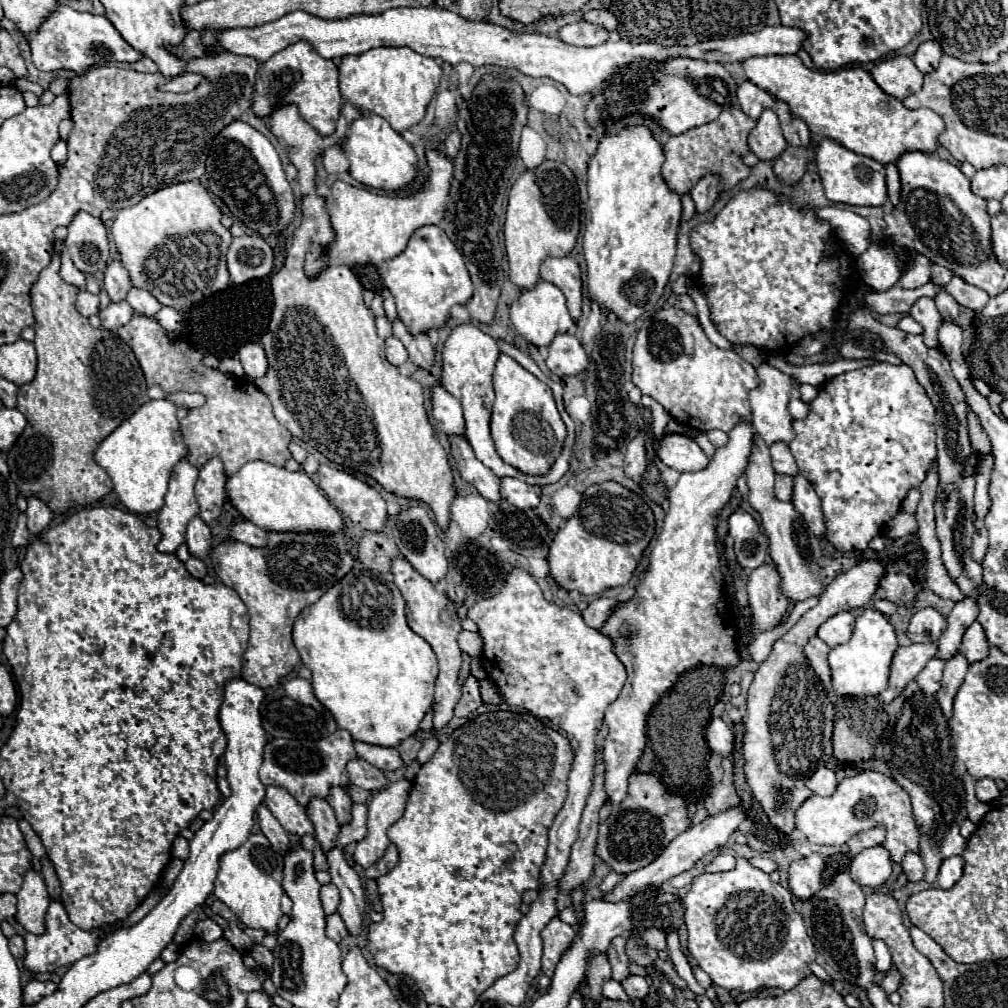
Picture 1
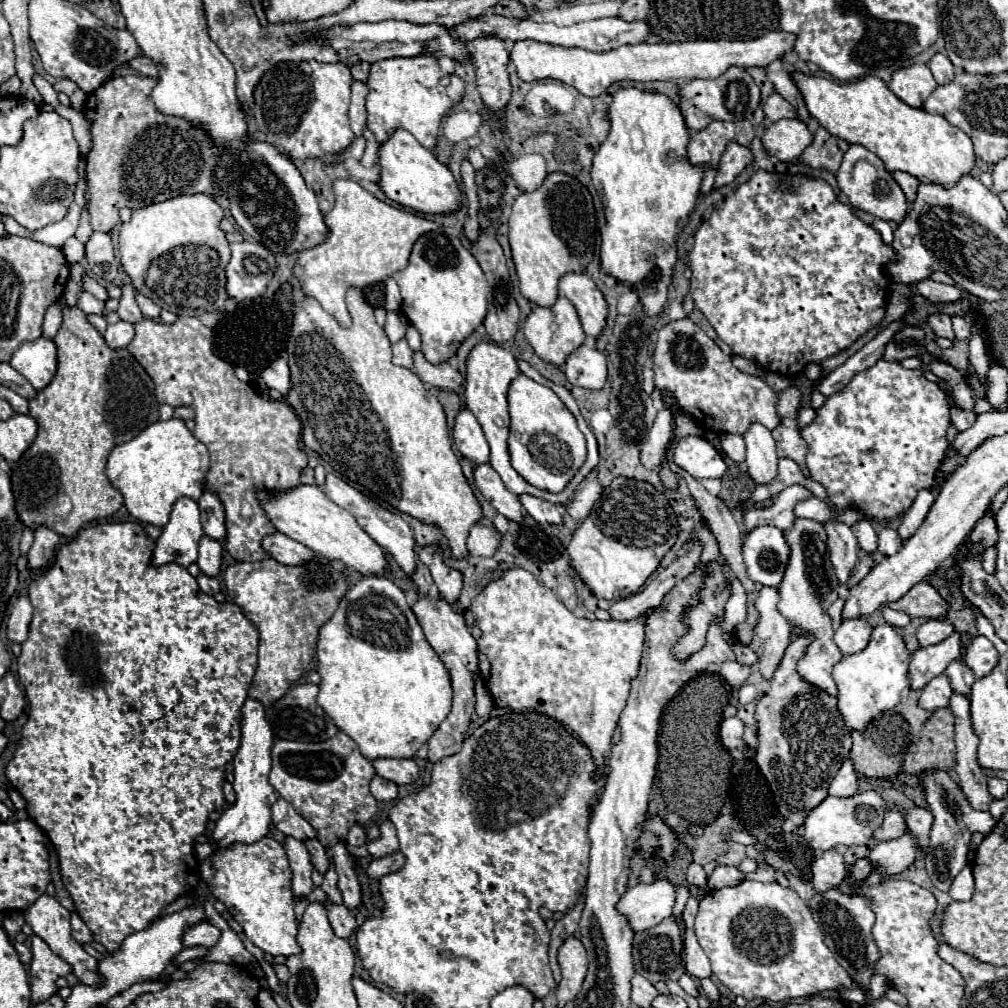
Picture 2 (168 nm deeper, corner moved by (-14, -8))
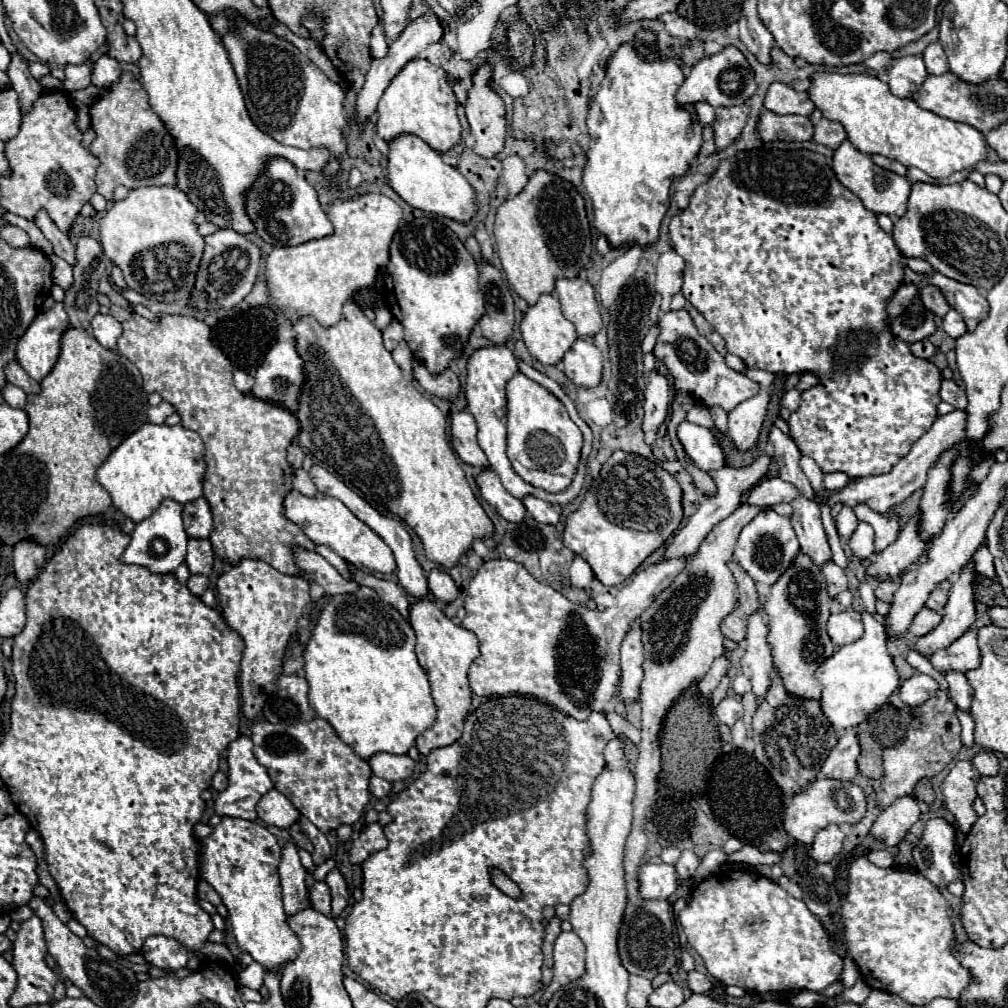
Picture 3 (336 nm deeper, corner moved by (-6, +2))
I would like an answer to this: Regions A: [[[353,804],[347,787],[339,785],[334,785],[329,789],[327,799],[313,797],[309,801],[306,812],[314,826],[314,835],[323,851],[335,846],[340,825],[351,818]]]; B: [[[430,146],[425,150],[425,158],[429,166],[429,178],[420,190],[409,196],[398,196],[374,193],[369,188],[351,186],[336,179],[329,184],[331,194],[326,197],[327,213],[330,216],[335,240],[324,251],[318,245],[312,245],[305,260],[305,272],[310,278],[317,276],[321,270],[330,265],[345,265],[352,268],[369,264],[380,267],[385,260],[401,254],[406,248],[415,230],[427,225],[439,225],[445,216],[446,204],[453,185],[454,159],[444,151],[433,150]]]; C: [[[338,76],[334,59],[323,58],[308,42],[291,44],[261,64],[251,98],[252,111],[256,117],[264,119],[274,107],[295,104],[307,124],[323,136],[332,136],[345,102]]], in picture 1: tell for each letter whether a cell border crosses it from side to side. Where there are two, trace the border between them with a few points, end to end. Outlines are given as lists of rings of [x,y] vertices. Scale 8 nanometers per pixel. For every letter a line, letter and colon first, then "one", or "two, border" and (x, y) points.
A: two, border (326, 799), (336, 815), (336, 820), (340, 824)
B: one
C: one

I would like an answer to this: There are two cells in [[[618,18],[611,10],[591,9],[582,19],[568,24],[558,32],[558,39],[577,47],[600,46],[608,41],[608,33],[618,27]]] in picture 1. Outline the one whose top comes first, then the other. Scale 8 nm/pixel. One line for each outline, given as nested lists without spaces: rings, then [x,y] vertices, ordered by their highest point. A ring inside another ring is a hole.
[[[591,9],[583,12],[582,21],[588,21],[588,24],[598,25],[600,28],[611,32],[618,27],[618,18],[611,10]]]
[[[580,19],[574,24],[564,26],[558,32],[558,39],[571,46],[594,47],[608,41],[608,31],[598,25],[588,24],[588,21]]]

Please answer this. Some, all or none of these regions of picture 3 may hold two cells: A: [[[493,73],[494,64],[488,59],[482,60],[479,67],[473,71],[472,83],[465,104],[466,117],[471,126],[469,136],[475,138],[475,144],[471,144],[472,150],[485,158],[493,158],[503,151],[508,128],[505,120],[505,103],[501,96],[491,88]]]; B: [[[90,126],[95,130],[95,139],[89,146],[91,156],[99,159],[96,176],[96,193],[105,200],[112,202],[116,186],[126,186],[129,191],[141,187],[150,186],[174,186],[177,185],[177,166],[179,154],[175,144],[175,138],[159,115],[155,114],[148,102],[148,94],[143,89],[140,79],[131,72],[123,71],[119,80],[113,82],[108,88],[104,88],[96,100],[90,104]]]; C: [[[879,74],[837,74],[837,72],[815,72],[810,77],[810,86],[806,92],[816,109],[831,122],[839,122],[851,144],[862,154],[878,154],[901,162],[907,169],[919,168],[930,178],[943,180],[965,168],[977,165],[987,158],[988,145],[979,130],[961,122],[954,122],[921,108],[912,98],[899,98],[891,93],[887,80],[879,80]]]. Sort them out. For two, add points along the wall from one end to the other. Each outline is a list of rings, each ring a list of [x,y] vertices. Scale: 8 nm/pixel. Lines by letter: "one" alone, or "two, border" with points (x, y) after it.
A: one
B: one
C: one

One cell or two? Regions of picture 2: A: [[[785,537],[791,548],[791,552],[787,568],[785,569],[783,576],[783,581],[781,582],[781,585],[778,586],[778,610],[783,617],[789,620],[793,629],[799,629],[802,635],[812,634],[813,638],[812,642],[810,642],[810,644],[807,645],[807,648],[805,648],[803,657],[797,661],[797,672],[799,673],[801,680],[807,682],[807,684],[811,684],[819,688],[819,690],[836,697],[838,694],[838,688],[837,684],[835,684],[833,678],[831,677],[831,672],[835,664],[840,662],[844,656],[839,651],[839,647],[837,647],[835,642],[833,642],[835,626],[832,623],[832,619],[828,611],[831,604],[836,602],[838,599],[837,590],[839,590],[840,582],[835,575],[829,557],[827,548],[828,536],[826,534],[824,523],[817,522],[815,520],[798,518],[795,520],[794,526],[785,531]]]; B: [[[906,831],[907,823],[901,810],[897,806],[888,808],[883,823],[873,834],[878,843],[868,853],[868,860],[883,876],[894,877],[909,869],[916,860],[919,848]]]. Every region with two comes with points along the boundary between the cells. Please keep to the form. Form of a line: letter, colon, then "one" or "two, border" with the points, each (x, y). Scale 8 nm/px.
A: one
B: two, border (905, 833), (892, 839), (883, 839), (878, 842)

